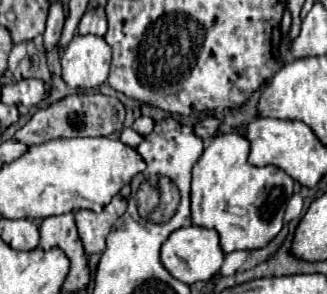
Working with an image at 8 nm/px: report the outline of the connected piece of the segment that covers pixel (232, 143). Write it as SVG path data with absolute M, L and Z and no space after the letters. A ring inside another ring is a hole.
M240 133L218 135L214 137L214 141L208 143L200 161L192 169L192 223L196 227L216 229L220 235L220 247L226 255L232 251L254 251L254 249L266 247L282 231L284 211L286 211L288 199L292 197L292 187L294 187L292 177L288 177L282 169L274 165L252 167L248 163L248 153L250 153L250 143L244 139L244 135ZM232 205L246 207L248 215L246 217L230 215L226 209Z

